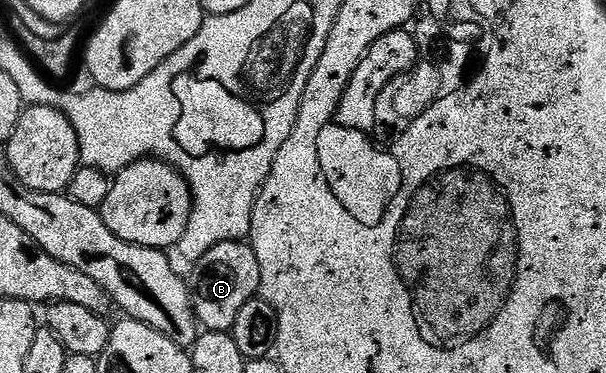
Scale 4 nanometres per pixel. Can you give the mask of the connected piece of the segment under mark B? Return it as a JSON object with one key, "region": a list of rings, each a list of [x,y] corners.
{"region":[[[244,241],[219,243],[198,261],[196,287],[191,288],[192,308],[196,322],[204,331],[231,332],[238,312],[246,301],[257,298],[260,293],[260,268],[254,249]]]}

